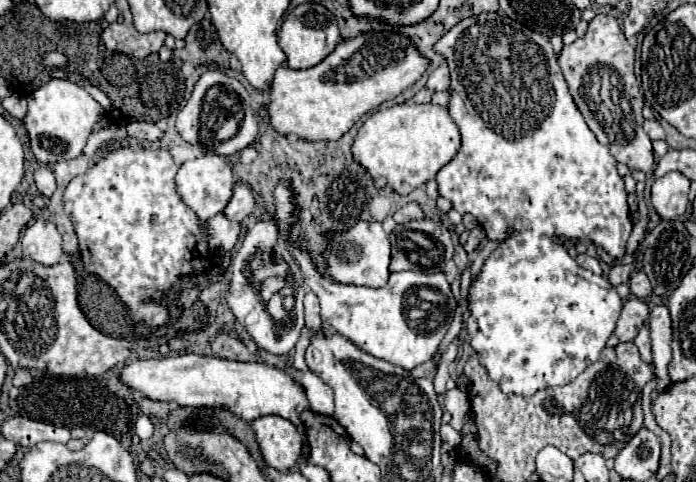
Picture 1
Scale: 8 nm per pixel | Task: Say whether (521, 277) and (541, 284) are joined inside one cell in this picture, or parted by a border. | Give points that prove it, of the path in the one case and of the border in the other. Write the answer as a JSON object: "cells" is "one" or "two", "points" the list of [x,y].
{"cells":"one","points":[[539,286]]}

